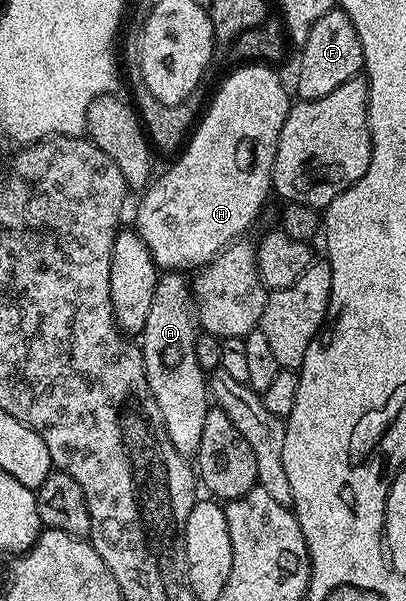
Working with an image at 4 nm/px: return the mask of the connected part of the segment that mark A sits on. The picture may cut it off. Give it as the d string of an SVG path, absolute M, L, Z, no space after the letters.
M167 270L160 275L153 306L149 306L149 318L145 318L141 333L141 347L145 378L149 378L149 390L153 390L157 410L161 410L169 442L173 442L180 454L191 458L201 446L201 430L209 407L209 380L197 362L197 309L193 284L183 276L186 275L179 270Z

